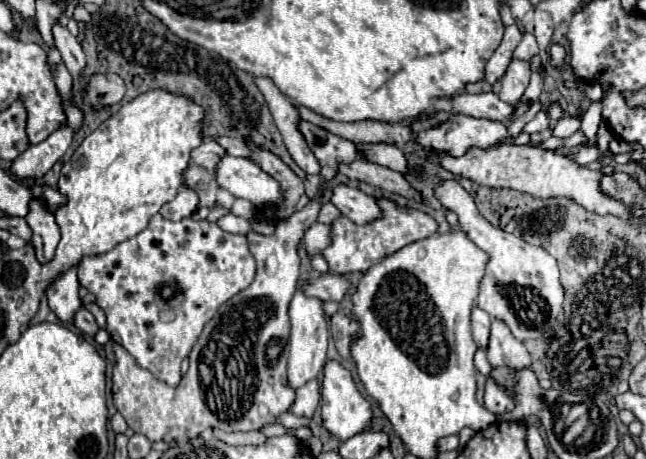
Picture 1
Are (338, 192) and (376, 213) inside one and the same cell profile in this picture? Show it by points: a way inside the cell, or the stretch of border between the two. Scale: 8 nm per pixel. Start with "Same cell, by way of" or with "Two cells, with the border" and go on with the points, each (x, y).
Same cell, by way of (357, 207)

